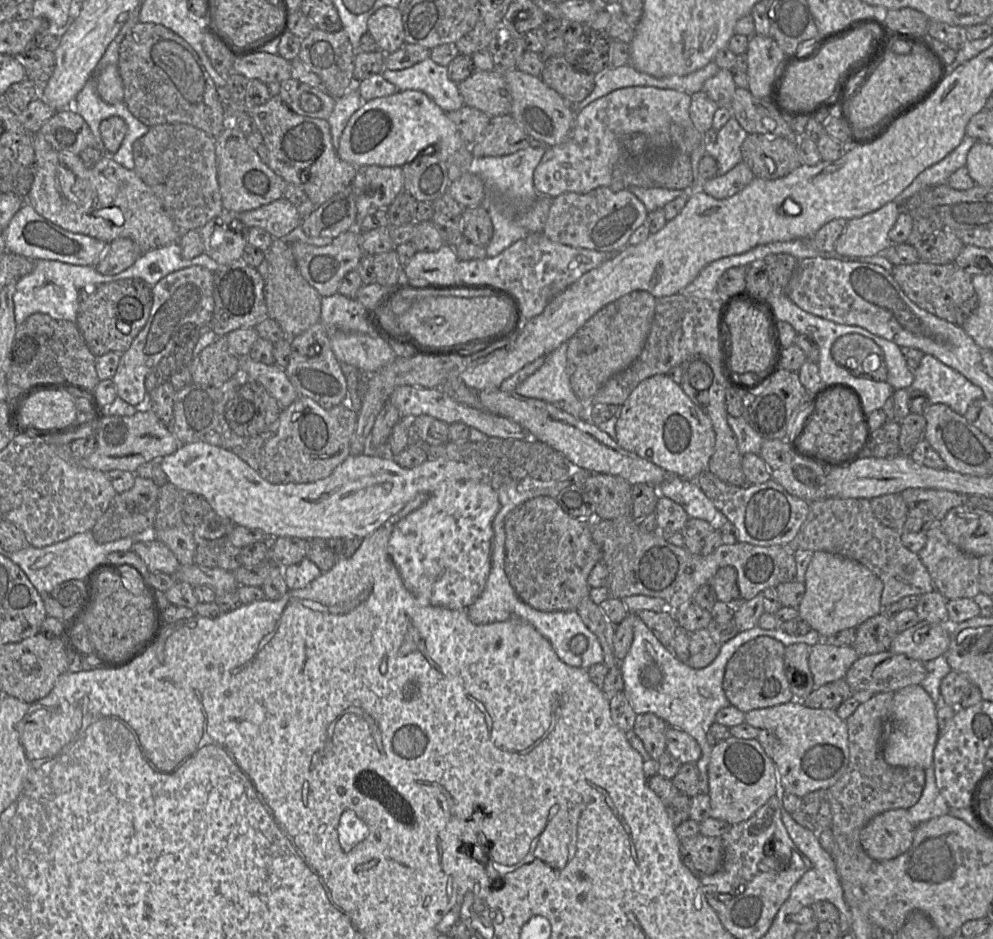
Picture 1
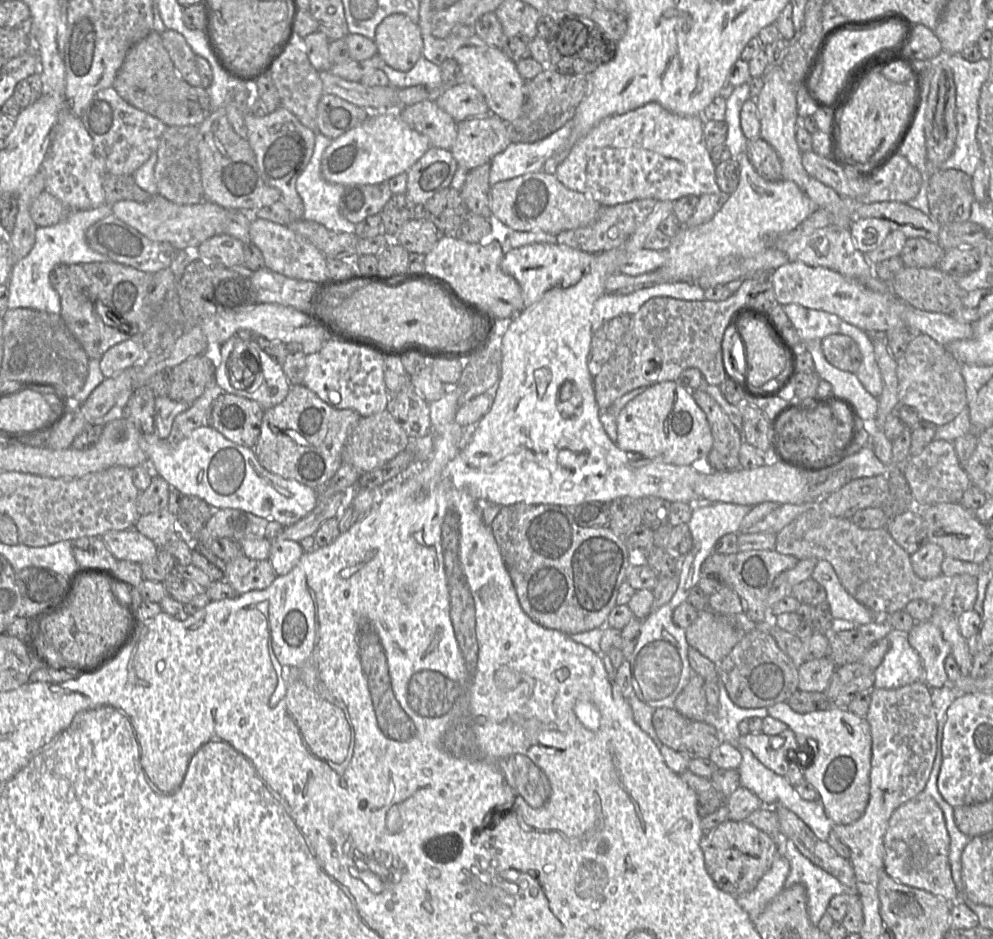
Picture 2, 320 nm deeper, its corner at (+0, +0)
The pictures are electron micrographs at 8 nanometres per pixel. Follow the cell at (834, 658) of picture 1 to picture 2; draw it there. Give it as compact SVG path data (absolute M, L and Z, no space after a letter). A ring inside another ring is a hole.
M828 657L808 660L798 665L798 690L824 692L836 669Z

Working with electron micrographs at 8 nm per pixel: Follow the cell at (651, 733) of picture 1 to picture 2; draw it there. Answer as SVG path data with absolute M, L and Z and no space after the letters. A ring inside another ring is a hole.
M674 708L655 709L652 723L663 745L690 759L709 758L711 752L723 743L713 725L686 718Z

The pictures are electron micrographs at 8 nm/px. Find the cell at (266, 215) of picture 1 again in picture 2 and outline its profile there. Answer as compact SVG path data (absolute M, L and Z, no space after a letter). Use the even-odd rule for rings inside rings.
M159 194L151 195L147 202L139 203L131 200L120 200L112 204L111 206L112 214L128 224L129 226L135 228L142 235L147 237L149 240L156 242L168 242L174 248L178 250L183 250L187 247L198 247L207 239L223 234L225 230L225 223L228 217L228 211L238 211L238 210L227 210L215 203L208 200L204 200L199 204L193 205L179 205L175 204Z

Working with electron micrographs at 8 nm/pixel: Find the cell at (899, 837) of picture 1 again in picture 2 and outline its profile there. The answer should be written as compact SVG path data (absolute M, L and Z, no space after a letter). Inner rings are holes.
M922 791L900 805L891 815L884 835L884 871L901 884L928 891L953 904L959 893L949 863L950 837L943 811Z

